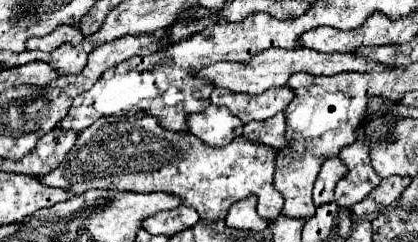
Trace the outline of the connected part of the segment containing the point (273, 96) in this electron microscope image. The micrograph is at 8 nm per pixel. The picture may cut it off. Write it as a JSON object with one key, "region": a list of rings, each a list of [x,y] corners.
{"region":[[[289,86],[265,90],[263,94],[231,94],[229,90],[215,88],[211,94],[211,104],[227,106],[231,114],[247,124],[251,120],[267,120],[275,116],[287,108],[291,98],[293,90]]]}

